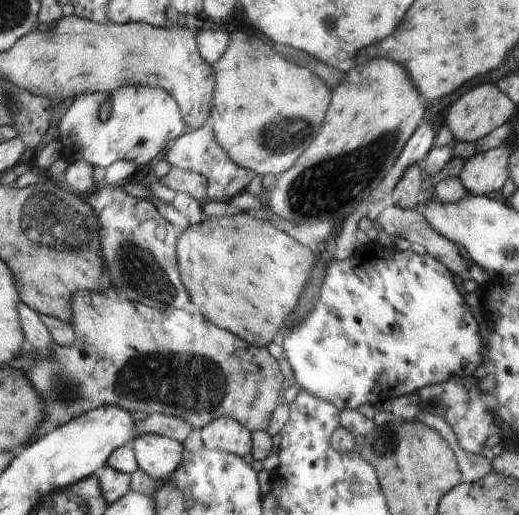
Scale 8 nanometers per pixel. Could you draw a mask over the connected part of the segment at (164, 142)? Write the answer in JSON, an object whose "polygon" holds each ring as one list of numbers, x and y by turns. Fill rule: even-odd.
{"polygon":[[123,86,108,93,77,96,61,118,56,131,61,142,61,157,68,163,88,161,93,167,109,167,117,160,134,161,141,169,175,141,185,125,173,95,162,87],[101,107,109,107,107,119,101,119]]}

